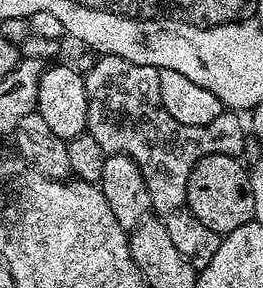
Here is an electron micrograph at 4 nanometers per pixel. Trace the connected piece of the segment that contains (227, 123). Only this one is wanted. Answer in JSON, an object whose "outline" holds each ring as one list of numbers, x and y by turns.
{"outline":[[101,56,94,59,92,68,84,73,85,85,87,86,87,94,85,95,85,105,87,106,87,130,95,138,95,142,99,142,99,146,103,146,106,156,130,156,135,162,135,166,139,166,139,170,143,174,143,182,147,182,147,190,151,194,151,202,153,203,152,215,159,221,163,222,163,226,167,226,167,234,171,234,171,242,175,242,175,246,179,250,179,254,183,254,183,258,187,258,187,262,191,262,191,266,198,270,205,268,211,258,215,256,215,252,219,250,222,240,222,233,215,230,207,230,207,226,203,226,203,222,199,222,199,218,195,218,195,214,191,214,191,210,187,206,187,178,191,178,191,170,195,170,195,166,199,162,199,158,207,158,207,154,227,154,228,156,240,157,246,151,247,143,247,124,240,120,238,113,233,110,223,110,219,114,219,118,215,118,215,122,207,122,207,126,183,126,183,122,175,122,175,118,171,118,171,114,167,114,167,110,163,106,163,102,159,98,159,71,151,66,143,66,135,62,127,62,127,58,119,58,118,56]]}

